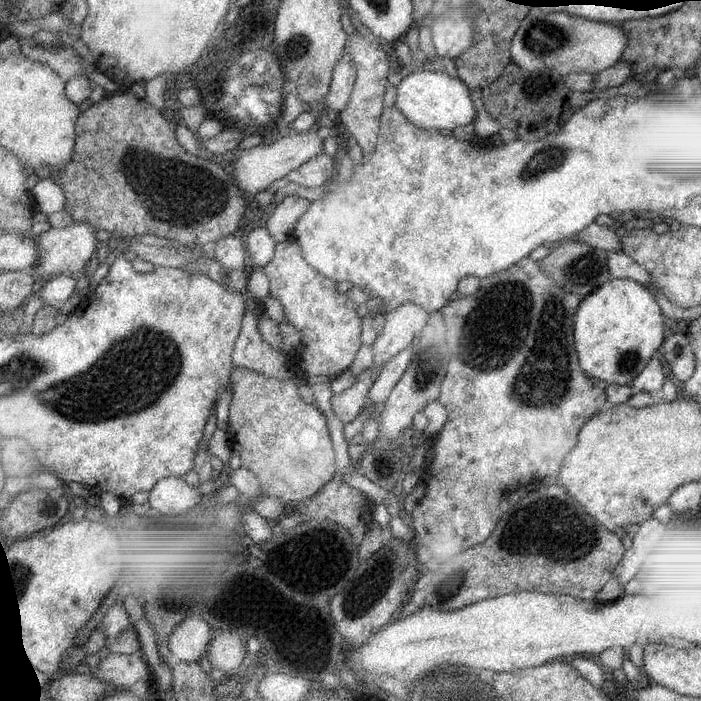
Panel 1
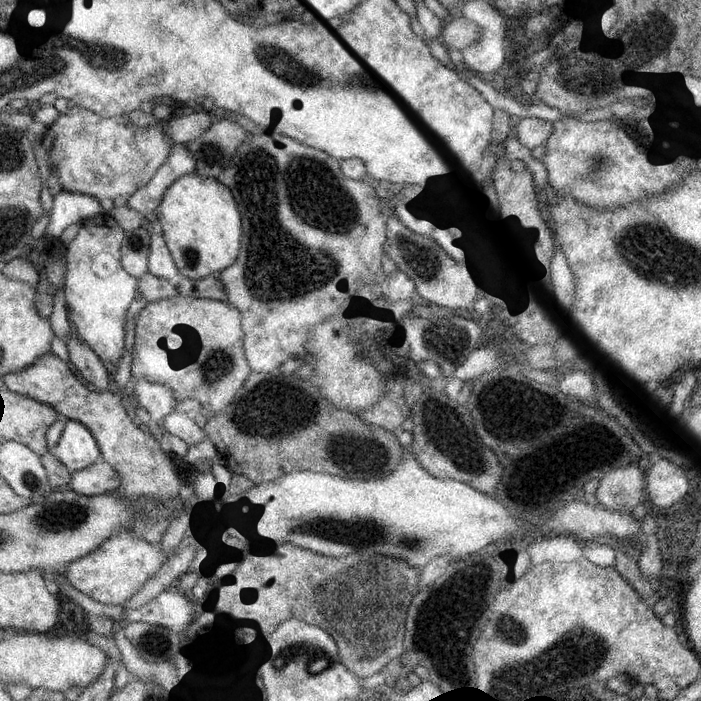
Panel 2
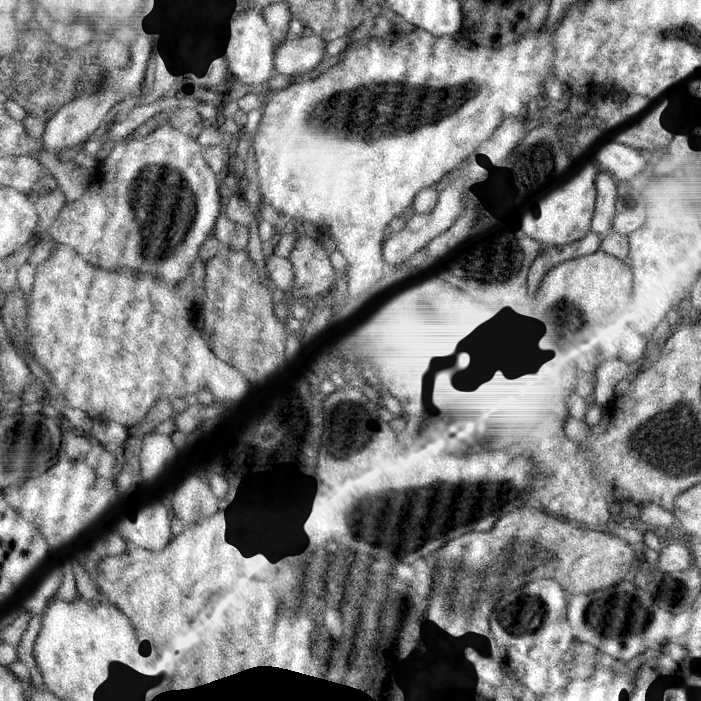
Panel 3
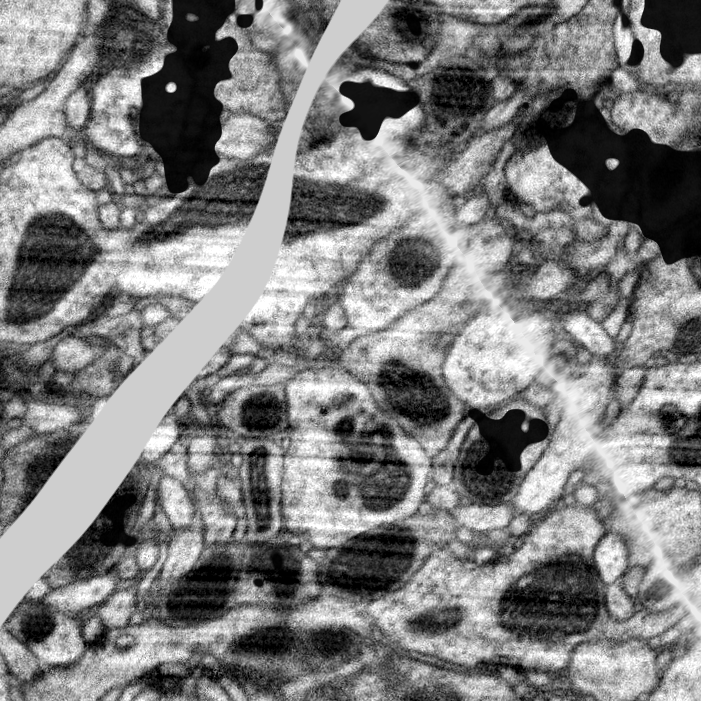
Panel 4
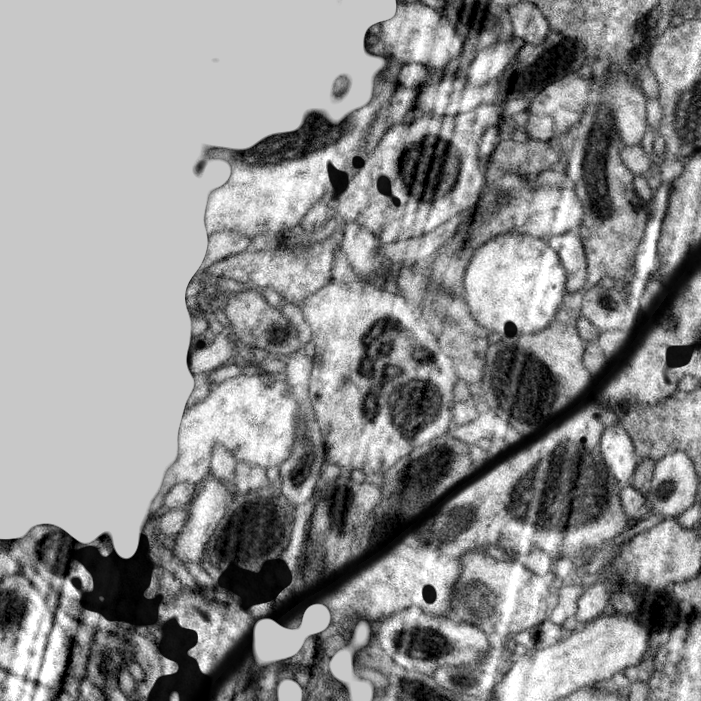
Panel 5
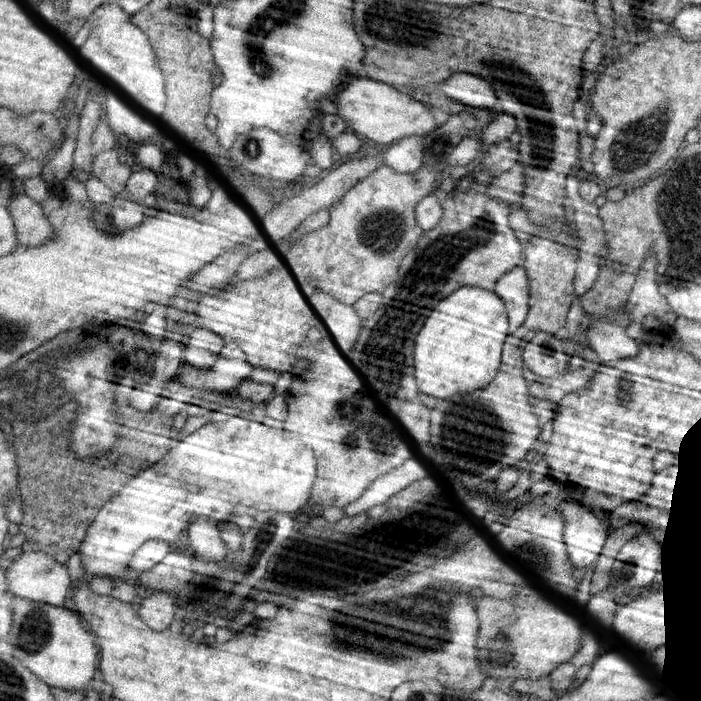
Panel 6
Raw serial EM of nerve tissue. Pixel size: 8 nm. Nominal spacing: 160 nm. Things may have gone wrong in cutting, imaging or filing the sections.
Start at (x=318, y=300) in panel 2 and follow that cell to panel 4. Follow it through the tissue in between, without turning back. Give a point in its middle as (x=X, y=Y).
(x=402, y=366)

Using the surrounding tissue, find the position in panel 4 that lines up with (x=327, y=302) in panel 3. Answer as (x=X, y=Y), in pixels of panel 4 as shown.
(x=233, y=387)

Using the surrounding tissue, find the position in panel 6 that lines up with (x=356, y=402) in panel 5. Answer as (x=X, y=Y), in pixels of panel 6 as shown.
(x=335, y=449)

